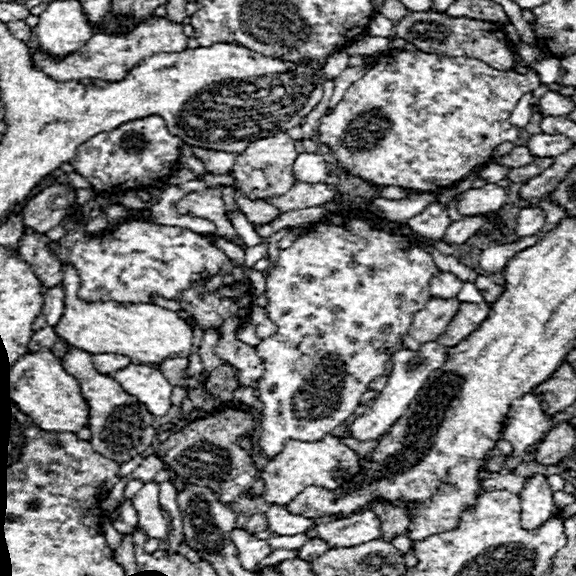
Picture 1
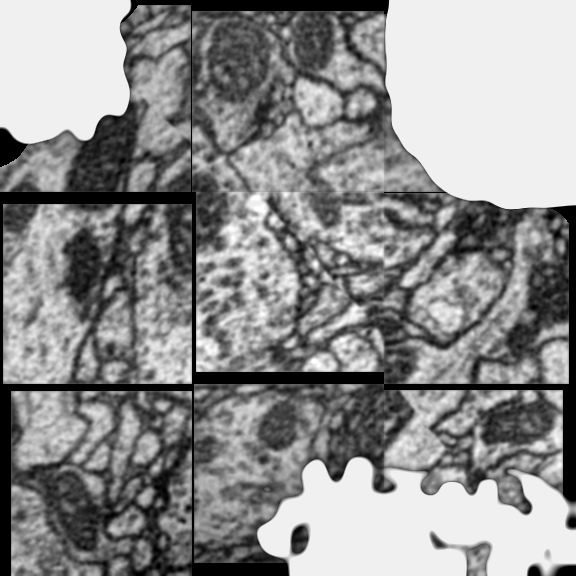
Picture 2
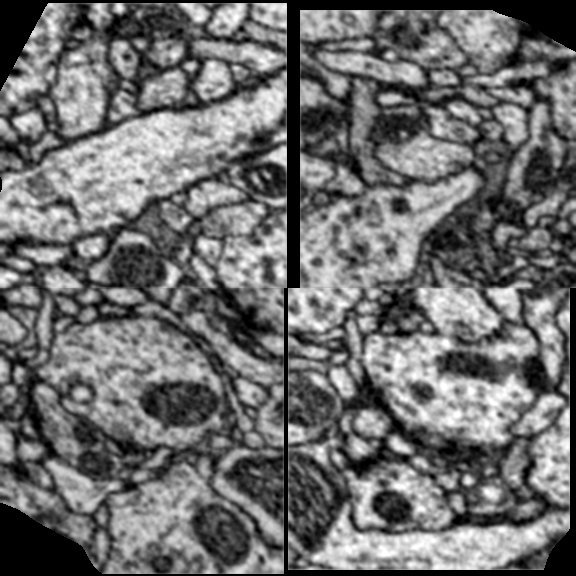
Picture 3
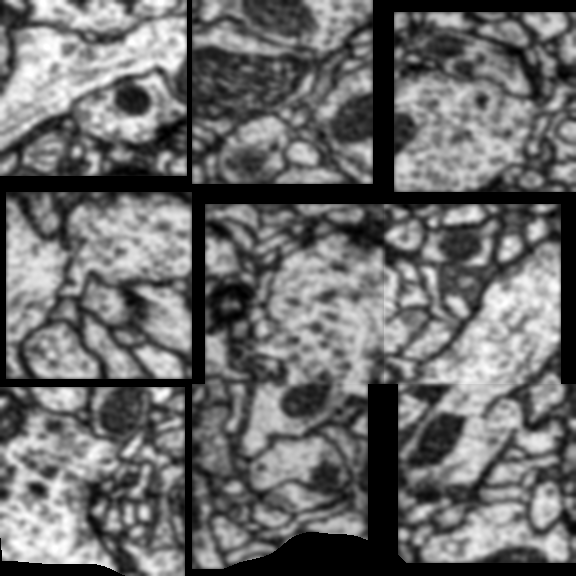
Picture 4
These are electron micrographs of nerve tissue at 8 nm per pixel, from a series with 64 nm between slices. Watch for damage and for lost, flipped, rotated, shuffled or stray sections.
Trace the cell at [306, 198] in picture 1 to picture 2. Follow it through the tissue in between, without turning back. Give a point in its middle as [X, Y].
[355, 314]

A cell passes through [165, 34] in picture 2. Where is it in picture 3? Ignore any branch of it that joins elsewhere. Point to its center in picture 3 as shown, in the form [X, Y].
[468, 112]

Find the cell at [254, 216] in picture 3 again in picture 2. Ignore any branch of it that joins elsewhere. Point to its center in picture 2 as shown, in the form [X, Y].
[114, 336]

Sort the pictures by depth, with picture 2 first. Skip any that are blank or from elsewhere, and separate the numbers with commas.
2, 1, 4, 3

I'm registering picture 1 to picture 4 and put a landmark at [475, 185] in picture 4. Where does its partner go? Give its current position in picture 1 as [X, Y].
[466, 165]

